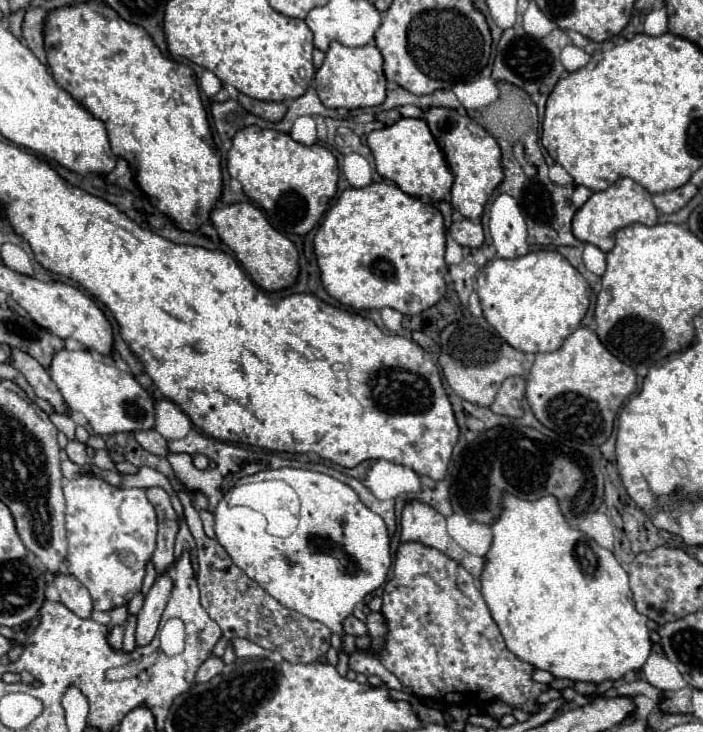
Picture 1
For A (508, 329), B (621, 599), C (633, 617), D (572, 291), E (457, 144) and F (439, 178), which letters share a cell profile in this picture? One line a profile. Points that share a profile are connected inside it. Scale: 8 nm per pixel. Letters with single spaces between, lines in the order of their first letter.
A D
B C
E
F

